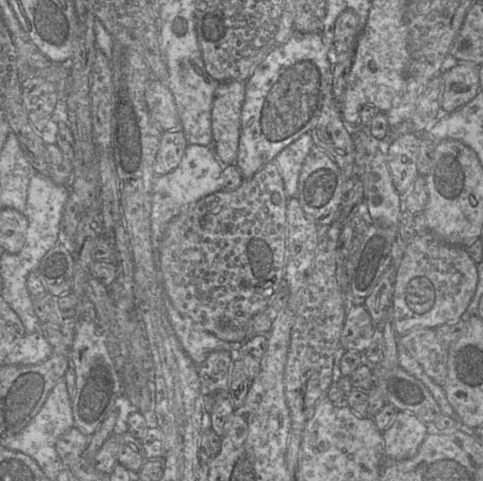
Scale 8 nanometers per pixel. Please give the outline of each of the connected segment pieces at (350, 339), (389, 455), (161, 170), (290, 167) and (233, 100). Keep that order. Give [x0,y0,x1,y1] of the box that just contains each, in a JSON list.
[[340,304,375,353],[382,411,432,461],[153,129,188,176],[273,132,313,198],[212,82,245,166]]

